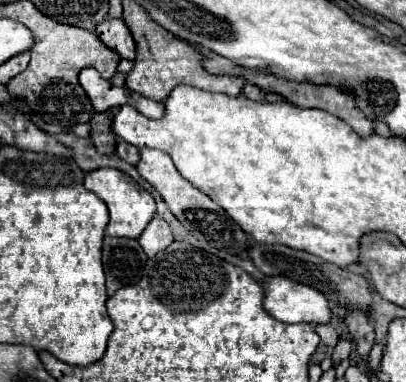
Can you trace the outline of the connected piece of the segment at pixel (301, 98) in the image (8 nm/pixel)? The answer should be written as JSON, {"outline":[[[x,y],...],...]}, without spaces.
{"outline":[[[255,75],[253,79],[247,79],[251,83],[257,83],[261,89],[279,93],[285,101],[297,105],[297,107],[317,107],[323,111],[329,111],[349,123],[359,137],[373,135],[373,123],[359,113],[359,109],[353,105],[353,99],[345,95],[341,89],[333,85],[311,85],[311,83],[295,83],[285,79],[275,79],[271,75]]]}

